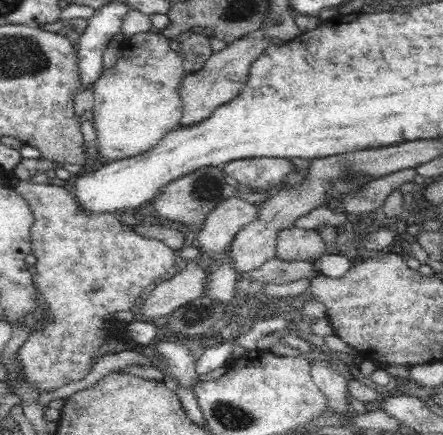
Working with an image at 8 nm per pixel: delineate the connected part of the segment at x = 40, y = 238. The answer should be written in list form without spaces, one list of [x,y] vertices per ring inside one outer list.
[[[20,180],[16,191],[32,210],[34,221],[30,229],[30,239],[31,253],[37,257],[36,283],[46,302],[46,309],[52,315],[40,331],[33,330],[20,345],[20,349],[16,349],[16,360],[20,362],[18,380],[36,389],[39,395],[84,379],[99,359],[117,353],[103,351],[104,346],[110,345],[112,340],[130,343],[126,328],[116,327],[121,322],[116,315],[121,311],[132,311],[148,285],[162,281],[173,272],[172,265],[177,251],[160,240],[137,235],[131,226],[121,223],[118,215],[110,212],[86,214],[78,207],[74,195],[70,195],[62,186]]]

